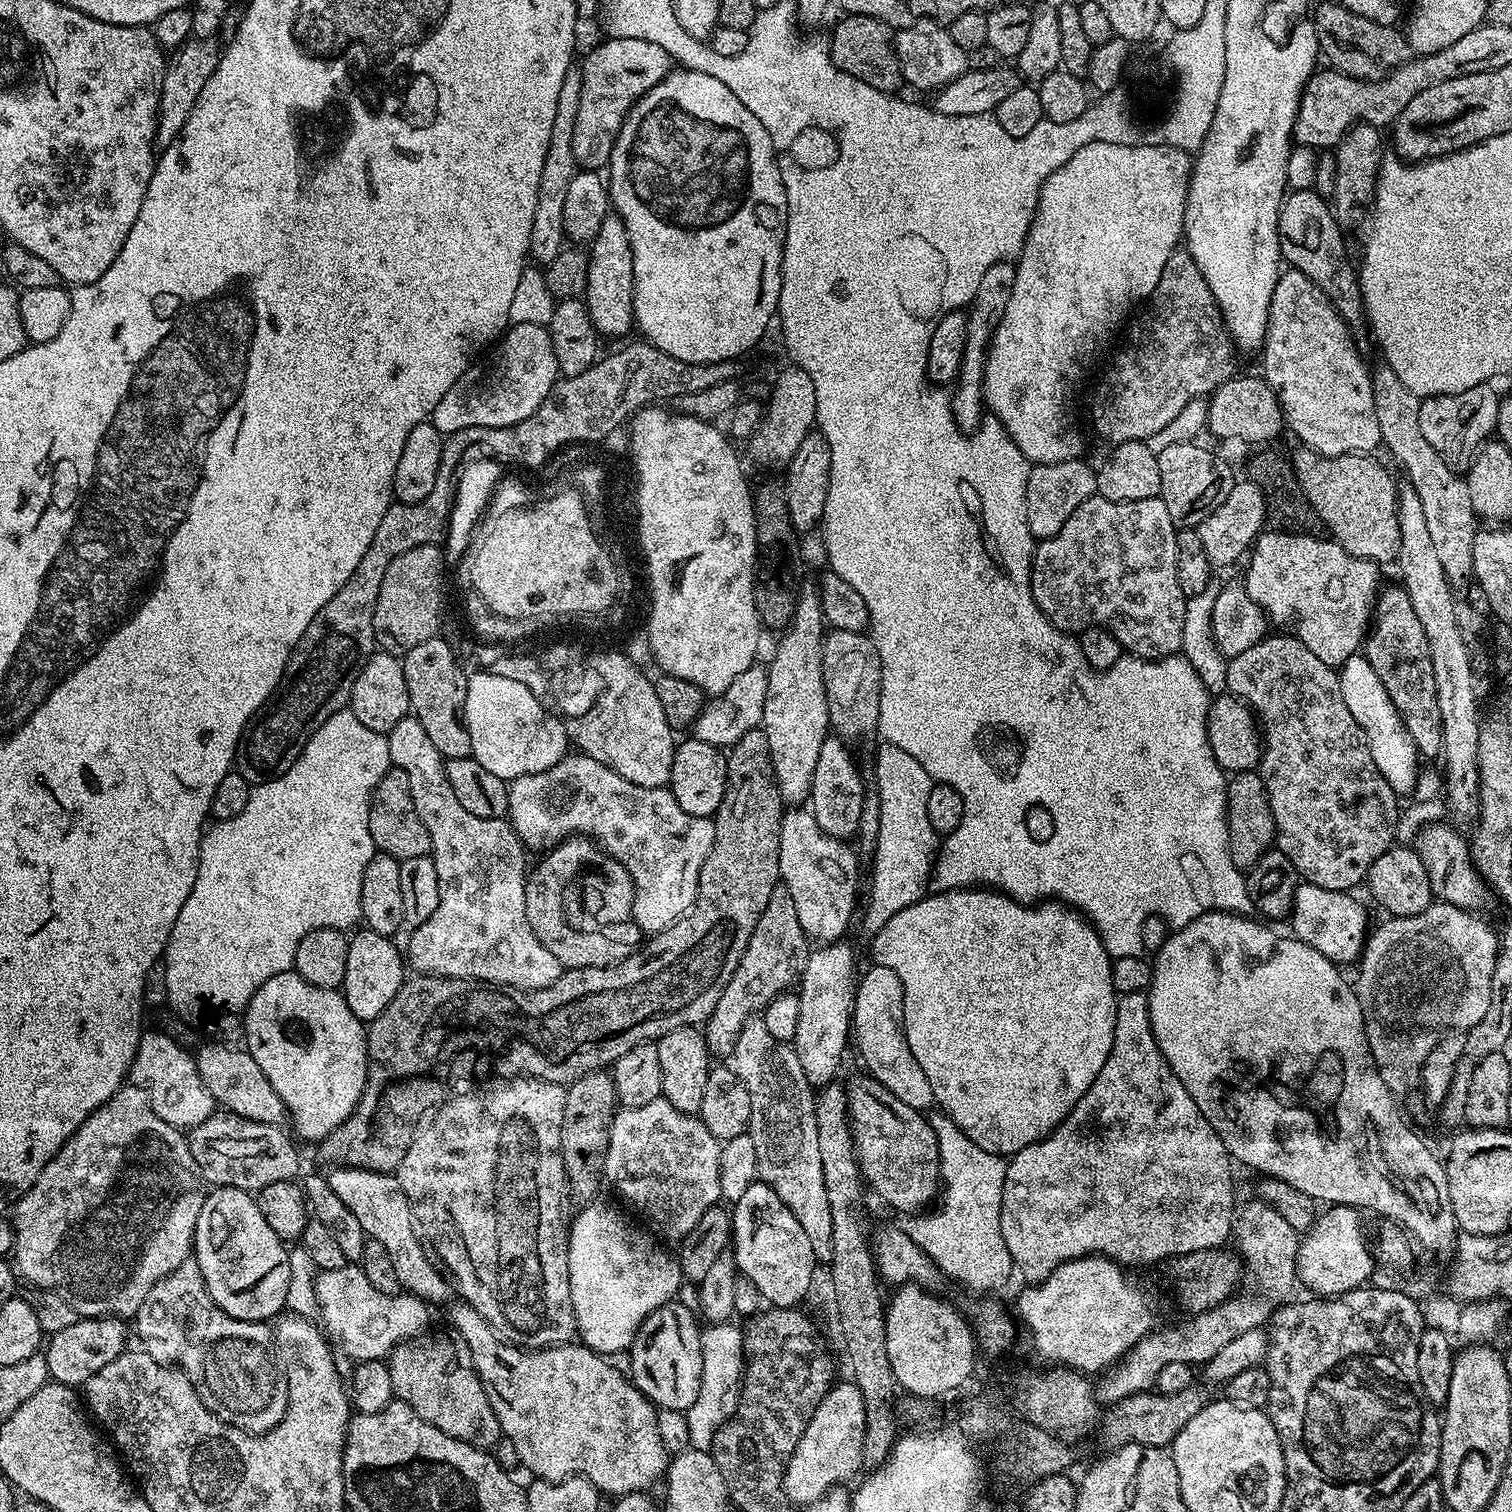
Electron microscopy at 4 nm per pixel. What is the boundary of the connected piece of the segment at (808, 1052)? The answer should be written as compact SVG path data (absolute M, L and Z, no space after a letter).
M844 943L813 947L798 981L798 1034L794 1047L798 1062L802 1062L802 1074L806 1074L809 1084L813 1086L830 1084L837 1079L836 1071L840 1068L844 1047L850 1044L858 968L856 972L856 956L851 946Z

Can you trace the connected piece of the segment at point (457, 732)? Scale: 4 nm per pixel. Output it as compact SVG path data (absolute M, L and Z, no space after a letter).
M438 641L418 642L414 650L404 653L402 663L406 674L406 690L410 694L408 707L411 715L422 722L422 730L426 730L430 742L438 746L445 761L471 756L470 734L466 726L458 723L460 700L463 700L463 692L468 685L465 669L457 670L456 663L452 663L451 653Z

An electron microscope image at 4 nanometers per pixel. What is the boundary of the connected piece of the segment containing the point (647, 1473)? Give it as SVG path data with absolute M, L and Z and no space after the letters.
M452 1302L447 1305L448 1320L452 1323L451 1331L457 1336L461 1336L468 1344L468 1349L472 1355L472 1361L476 1367L478 1378L482 1382L482 1386L486 1390L486 1398L490 1402L490 1406L494 1410L494 1414L500 1423L500 1431L516 1447L516 1456L529 1468L533 1473L533 1477L542 1480L564 1480L568 1476L585 1476L596 1489L602 1493L608 1492L612 1498L629 1496L632 1492L647 1493L651 1484L656 1484L665 1479L668 1471L668 1461L670 1459L670 1451L664 1445L664 1436L660 1433L660 1428L656 1425L656 1415L658 1409L655 1404L647 1400L640 1391L636 1389L636 1385L632 1383L627 1375L624 1376L611 1364L611 1359L605 1358L601 1353L594 1352L587 1348L582 1342L569 1342L566 1344L556 1344L552 1348L538 1348L532 1351L525 1350L519 1346L513 1346L497 1337L496 1331L486 1322L486 1318L482 1318L478 1314L478 1310L474 1310L474 1306L463 1302Z

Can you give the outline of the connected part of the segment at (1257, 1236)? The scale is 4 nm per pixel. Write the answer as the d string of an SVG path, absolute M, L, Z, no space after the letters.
M1253 1198L1242 1208L1234 1216L1234 1248L1247 1275L1248 1272L1252 1275L1252 1288L1256 1291L1257 1298L1272 1305L1256 1304L1254 1297L1236 1294L1225 1304L1195 1313L1177 1328L1149 1332L1136 1341L1136 1345L1119 1364L1107 1374L1101 1375L1097 1379L1101 1379L1100 1381L1095 1381L1094 1391L1101 1405L1117 1404L1122 1398L1149 1391L1155 1385L1156 1375L1162 1370L1162 1366L1170 1366L1170 1362L1182 1362L1189 1366L1207 1364L1214 1358L1214 1354L1218 1354L1218 1350L1222 1350L1222 1346L1226 1346L1226 1342L1234 1342L1234 1338L1246 1334L1246 1330L1264 1328L1274 1311L1273 1306L1279 1306L1291 1297L1288 1295L1291 1294L1292 1287L1297 1287L1298 1284L1296 1259L1300 1249L1300 1240L1294 1226L1290 1226L1290 1222L1286 1222L1286 1218L1282 1218L1276 1208L1262 1199Z

